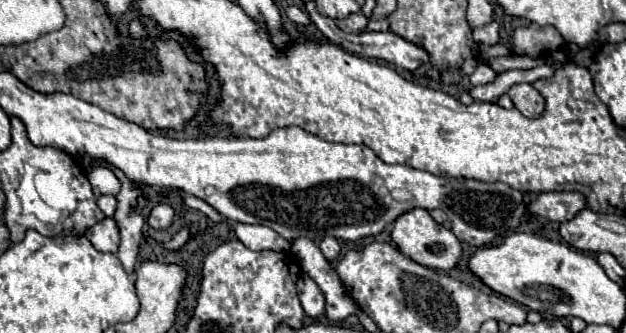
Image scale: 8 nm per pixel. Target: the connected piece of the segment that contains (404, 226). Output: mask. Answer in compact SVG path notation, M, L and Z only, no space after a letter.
M414 207L406 213L402 213L394 223L392 223L392 231L390 231L392 241L396 243L396 247L410 259L414 259L420 265L426 267L434 267L434 269L452 269L456 267L460 255L462 255L462 245L456 239L456 235L450 229L444 229L442 225L438 225L430 213L422 207Z

